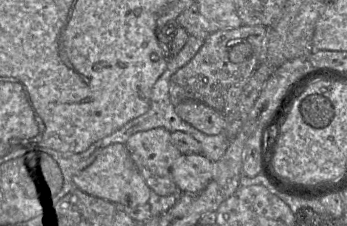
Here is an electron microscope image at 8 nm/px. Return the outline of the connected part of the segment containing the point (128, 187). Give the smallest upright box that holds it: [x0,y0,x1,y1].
[73,143,151,207]

